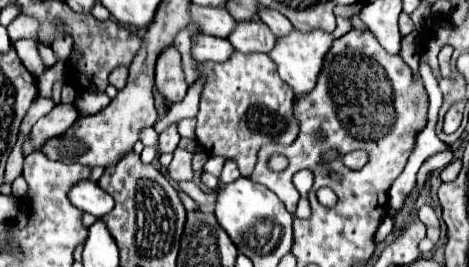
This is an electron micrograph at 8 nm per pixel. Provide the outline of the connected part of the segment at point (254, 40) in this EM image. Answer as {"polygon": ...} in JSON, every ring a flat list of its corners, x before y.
{"polygon":[[260,20,238,22,236,30,232,32,232,38,228,40,242,54,254,54,254,52,268,54,276,46,276,36]]}

